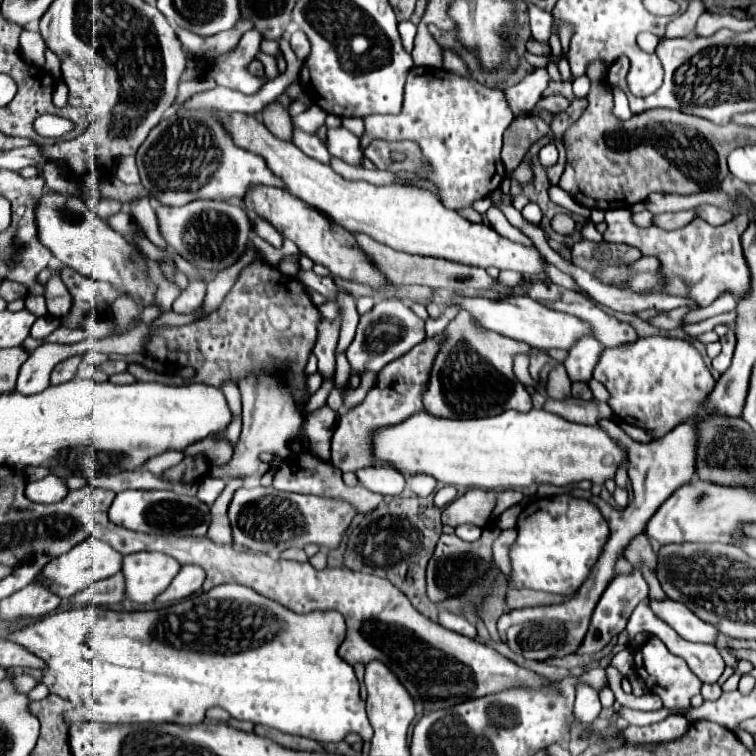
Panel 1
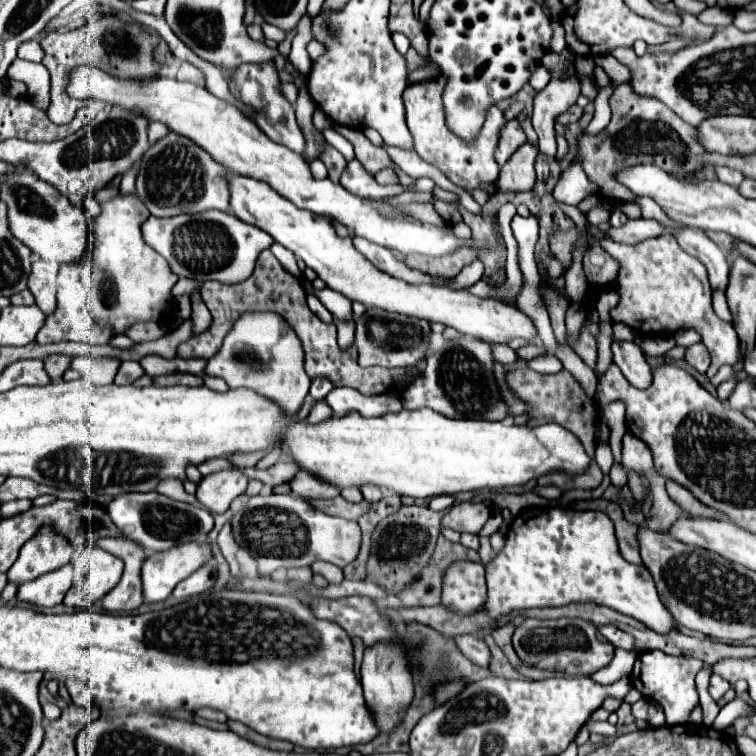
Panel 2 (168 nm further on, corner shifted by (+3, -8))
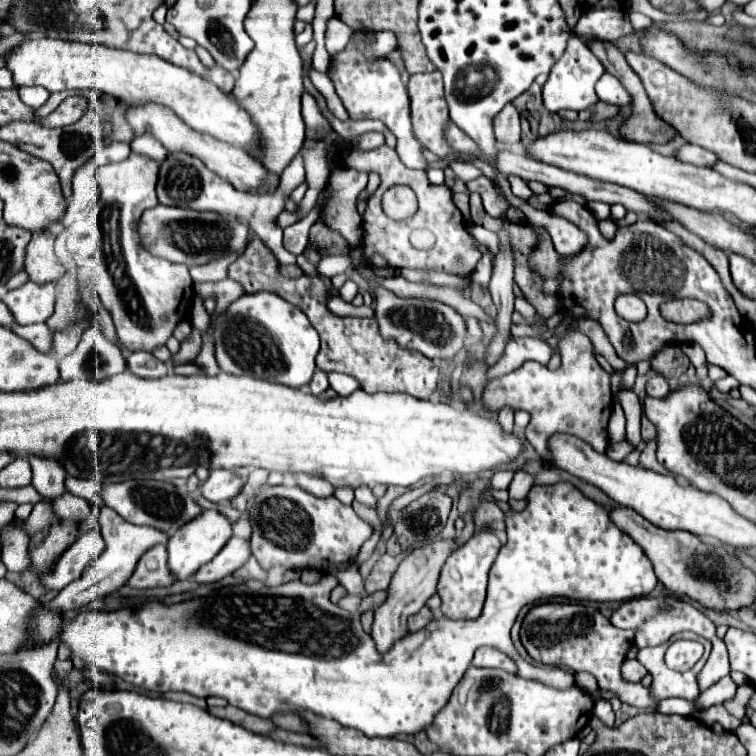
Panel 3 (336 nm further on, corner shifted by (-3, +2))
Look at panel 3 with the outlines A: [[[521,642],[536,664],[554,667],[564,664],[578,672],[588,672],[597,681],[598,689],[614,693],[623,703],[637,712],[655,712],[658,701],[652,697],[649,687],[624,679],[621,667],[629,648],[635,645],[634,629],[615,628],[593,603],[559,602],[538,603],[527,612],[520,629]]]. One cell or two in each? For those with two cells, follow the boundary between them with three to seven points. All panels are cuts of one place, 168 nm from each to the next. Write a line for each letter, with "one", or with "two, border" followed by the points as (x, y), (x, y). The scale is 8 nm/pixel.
A: one

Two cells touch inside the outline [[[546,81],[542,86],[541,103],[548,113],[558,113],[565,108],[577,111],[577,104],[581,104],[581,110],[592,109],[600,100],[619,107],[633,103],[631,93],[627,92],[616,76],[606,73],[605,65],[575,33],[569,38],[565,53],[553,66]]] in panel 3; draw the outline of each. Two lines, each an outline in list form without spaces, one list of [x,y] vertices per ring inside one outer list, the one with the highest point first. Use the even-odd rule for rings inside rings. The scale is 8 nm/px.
[[[574,33],[569,38],[565,53],[553,66],[552,72],[548,74],[547,82],[542,86],[541,103],[548,113],[558,113],[565,108],[567,108],[566,110],[577,111],[577,104],[581,104],[581,110],[592,109],[597,102],[600,102],[596,84],[605,73],[605,65],[580,40],[578,34]]]
[[[605,73],[596,84],[597,96],[602,102],[615,106],[630,106],[633,103],[631,93],[627,92],[624,85],[616,76]]]

